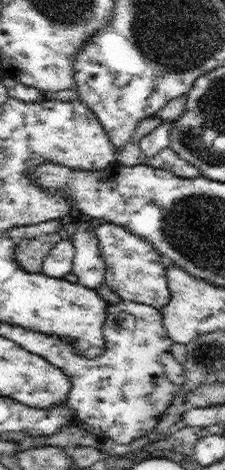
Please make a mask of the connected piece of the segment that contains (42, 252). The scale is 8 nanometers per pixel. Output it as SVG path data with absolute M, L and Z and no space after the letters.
M49 233L16 243L16 261L23 270L41 273L45 257L64 239L64 233Z

